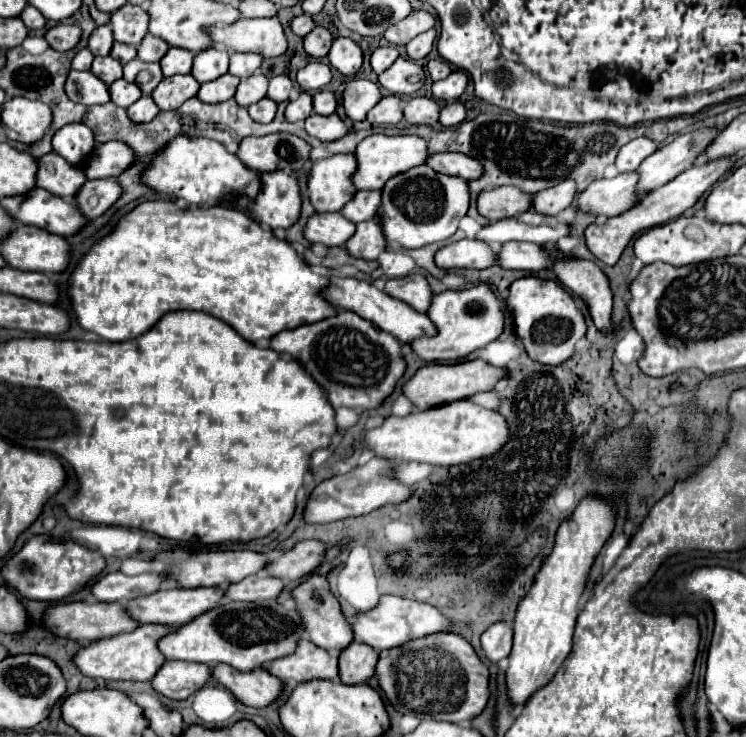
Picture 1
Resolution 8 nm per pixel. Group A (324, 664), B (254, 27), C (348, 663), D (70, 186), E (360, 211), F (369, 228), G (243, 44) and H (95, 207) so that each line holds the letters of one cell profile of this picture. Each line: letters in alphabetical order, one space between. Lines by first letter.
A
B G
C
D
E
F
H

